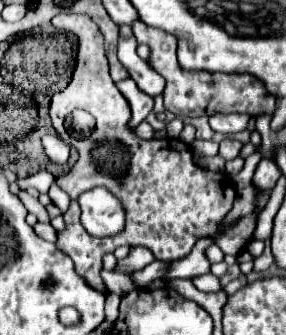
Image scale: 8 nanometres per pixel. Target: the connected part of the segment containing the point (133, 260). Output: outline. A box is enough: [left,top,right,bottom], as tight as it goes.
[115,246,155,272]

